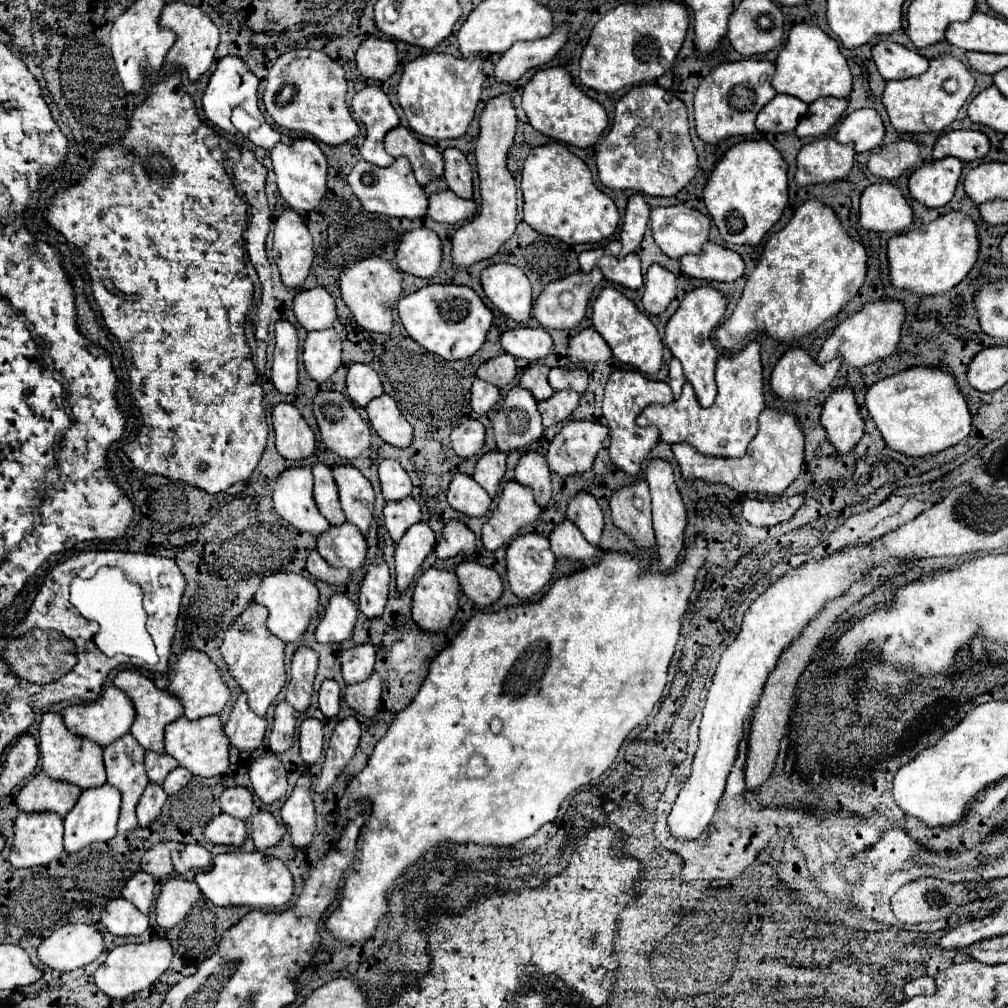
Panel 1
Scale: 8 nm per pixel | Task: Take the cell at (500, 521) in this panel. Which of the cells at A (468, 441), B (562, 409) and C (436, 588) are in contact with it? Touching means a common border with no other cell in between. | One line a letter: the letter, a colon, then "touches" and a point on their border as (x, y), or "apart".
A: apart
B: apart
C: apart

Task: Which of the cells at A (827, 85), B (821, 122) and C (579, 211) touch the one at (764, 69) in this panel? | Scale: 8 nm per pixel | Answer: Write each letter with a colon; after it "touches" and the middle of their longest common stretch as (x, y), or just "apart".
A: touches (772, 78)
B: apart
C: apart

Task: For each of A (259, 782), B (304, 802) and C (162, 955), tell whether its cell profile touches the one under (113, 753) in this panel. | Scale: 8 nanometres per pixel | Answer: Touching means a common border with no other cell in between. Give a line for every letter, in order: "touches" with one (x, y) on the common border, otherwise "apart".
A: apart
B: apart
C: apart

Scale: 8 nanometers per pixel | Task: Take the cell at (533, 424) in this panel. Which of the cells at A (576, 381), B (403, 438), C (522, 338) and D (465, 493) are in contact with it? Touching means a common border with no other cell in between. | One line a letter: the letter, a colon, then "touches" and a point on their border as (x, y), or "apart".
A: apart
B: apart
C: apart
D: apart

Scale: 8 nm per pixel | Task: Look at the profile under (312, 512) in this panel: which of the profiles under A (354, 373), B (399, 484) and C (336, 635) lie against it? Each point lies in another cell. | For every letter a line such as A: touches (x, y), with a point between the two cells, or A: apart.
A: apart
B: apart
C: apart

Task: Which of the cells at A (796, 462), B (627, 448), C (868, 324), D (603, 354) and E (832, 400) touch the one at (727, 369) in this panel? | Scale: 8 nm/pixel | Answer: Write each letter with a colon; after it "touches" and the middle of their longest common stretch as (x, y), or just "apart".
A: touches (719, 455)
B: touches (652, 424)
C: apart
D: apart
E: apart

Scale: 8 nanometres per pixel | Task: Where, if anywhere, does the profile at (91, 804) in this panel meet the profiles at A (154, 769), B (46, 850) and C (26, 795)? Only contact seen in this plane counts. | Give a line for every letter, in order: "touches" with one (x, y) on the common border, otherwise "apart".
A: apart
B: touches (63, 834)
C: touches (74, 804)

